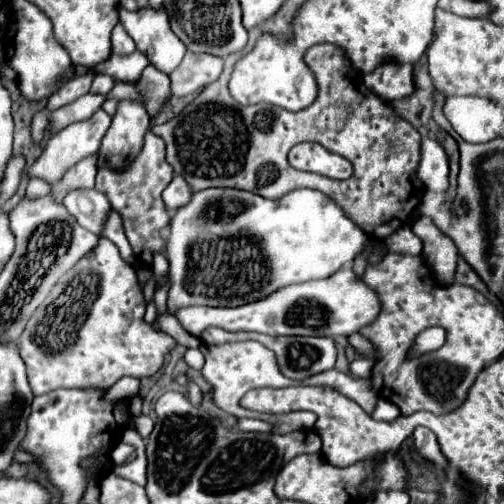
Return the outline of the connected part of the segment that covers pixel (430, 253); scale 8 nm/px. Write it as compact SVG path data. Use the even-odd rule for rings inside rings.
M421 216L413 222L413 232L423 242L421 256L425 258L427 266L435 272L441 286L455 282L457 270L457 248L449 236L445 236L429 216Z

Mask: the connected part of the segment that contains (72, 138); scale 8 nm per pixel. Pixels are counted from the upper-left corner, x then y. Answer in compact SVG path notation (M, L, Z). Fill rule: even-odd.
M97 110L91 118L87 120L81 120L81 122L75 122L75 124L69 124L67 128L63 128L59 134L55 134L43 154L39 156L39 160L29 168L29 176L39 176L39 178L45 178L47 182L57 182L61 180L61 176L73 166L77 164L81 158L89 156L89 154L95 154L99 150L99 144L101 144L101 138L105 136L107 128L111 126L112 117L105 112L105 110Z

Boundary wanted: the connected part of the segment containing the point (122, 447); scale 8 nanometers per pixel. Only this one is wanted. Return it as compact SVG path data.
M119 442L115 445L115 448L113 448L113 452L111 452L111 459L116 465L121 465L126 462L126 459L129 458L134 451L135 448L133 446Z

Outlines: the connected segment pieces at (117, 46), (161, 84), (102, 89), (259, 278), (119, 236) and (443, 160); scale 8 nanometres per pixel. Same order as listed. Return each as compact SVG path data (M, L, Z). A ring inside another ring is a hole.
M117 24L117 26L113 28L111 46L113 46L113 54L127 56L127 54L135 52L135 44L133 44L133 40L127 36L127 32L121 28L121 24Z
M149 64L141 72L139 80L133 82L133 86L139 90L149 118L151 120L157 118L161 114L161 110L165 108L167 100L171 98L171 80L169 80L169 76L159 72L157 68L153 68L153 64Z
M97 74L93 78L93 84L91 84L91 94L107 94L115 84L117 84L117 80L113 76Z
M235 188L199 190L191 196L187 206L175 212L169 228L171 234L165 250L171 280L167 300L169 314L187 306L241 306L261 300L287 284L327 278L343 264L353 262L367 242L365 232L355 222L347 220L331 198L311 188L293 190L281 200L267 200ZM227 236L255 236L259 248L251 240L227 240ZM195 240L213 242L195 244ZM191 244L195 244L193 250ZM187 252L191 252L189 278Z
M115 210L111 212L111 216L107 216L107 224L103 224L103 238L109 238L111 242L115 242L121 256L129 264L135 262L135 254L133 254L133 250L131 250L131 246L129 246L129 242L125 238L125 232L123 232L123 218L119 218Z
M431 138L421 140L421 160L417 164L415 174L419 176L419 180L423 180L423 184L429 190L443 192L449 188L447 154L439 142L435 142Z

